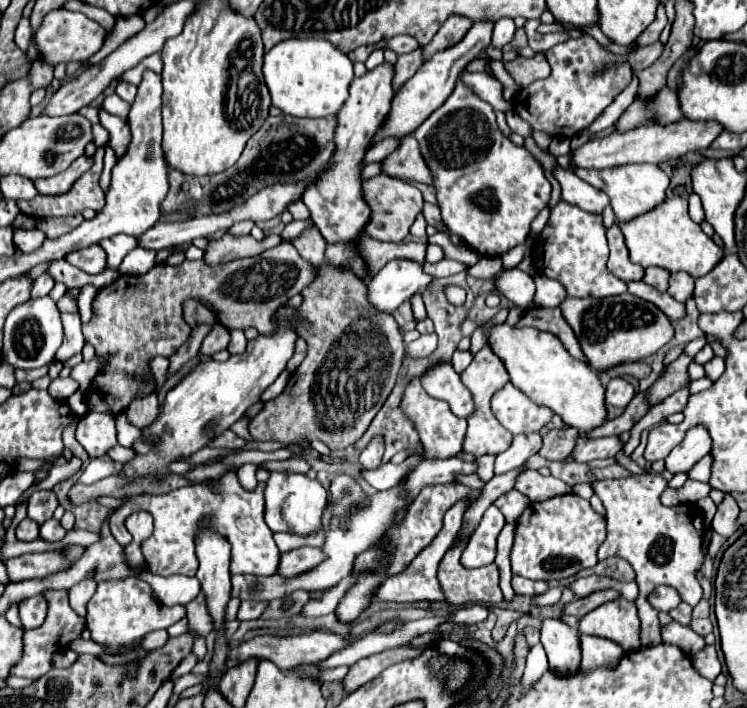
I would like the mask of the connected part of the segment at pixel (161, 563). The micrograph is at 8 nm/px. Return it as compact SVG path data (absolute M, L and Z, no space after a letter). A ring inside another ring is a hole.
M230 469L218 479L206 479L196 485L186 485L162 495L142 493L122 497L122 505L110 519L110 531L122 547L132 541L132 535L124 527L124 519L134 511L148 511L154 517L154 533L142 541L140 549L152 573L186 573L195 576L198 569L196 535L202 529L210 529L222 535L230 545L230 573L274 575L280 559L280 551L272 539L272 531L264 521L264 489L266 483L258 483L254 491L242 489L236 473Z

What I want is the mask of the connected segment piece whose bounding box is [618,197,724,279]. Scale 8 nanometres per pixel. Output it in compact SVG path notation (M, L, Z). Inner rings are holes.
M672 197L666 199L662 205L652 209L650 213L644 213L632 221L618 223L624 237L626 247L630 251L630 261L638 263L642 267L662 267L670 273L686 271L694 279L704 277L718 265L718 261L724 257L724 249L716 245L698 223L694 223L688 215L688 201L684 197Z

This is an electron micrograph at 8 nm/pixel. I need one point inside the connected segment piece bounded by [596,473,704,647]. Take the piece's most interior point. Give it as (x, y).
(662, 543)

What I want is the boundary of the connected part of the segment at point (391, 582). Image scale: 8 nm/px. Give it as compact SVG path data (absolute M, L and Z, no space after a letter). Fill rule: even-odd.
M454 505L454 509L446 511L444 517L444 525L442 525L442 533L438 533L438 537L434 537L434 541L430 545L426 545L426 549L422 549L422 553L418 553L418 557L414 557L414 561L396 575L386 575L386 581L382 581L382 585L378 585L378 591L374 591L374 599L380 601L396 601L396 603L412 603L412 601L444 601L444 595L440 591L438 579L436 579L436 569L440 559L444 557L446 549L450 549L460 525L462 525L462 517L464 517L466 505Z

